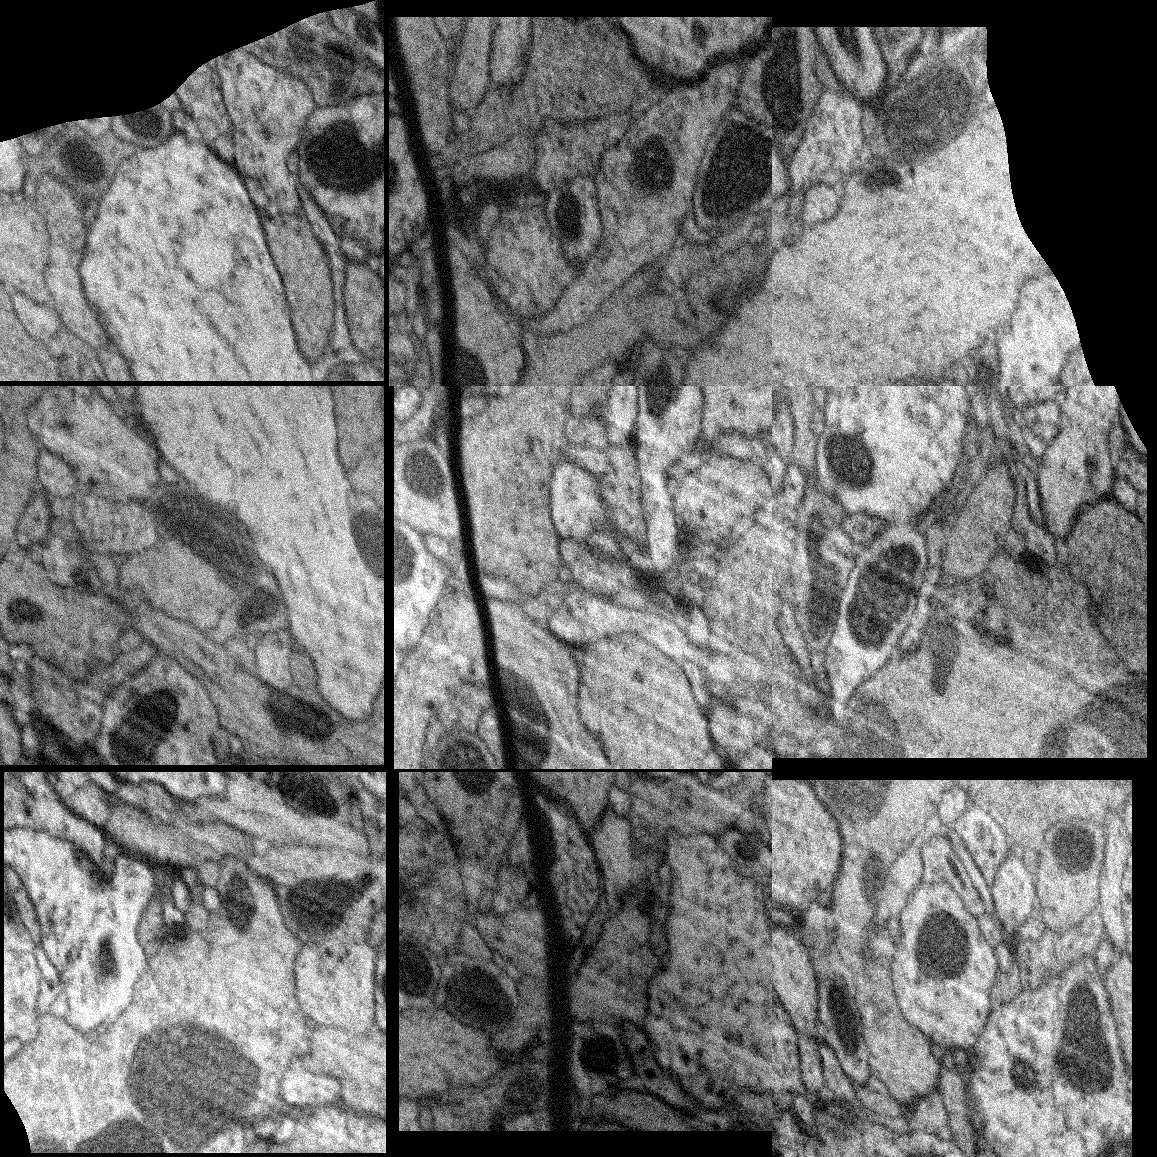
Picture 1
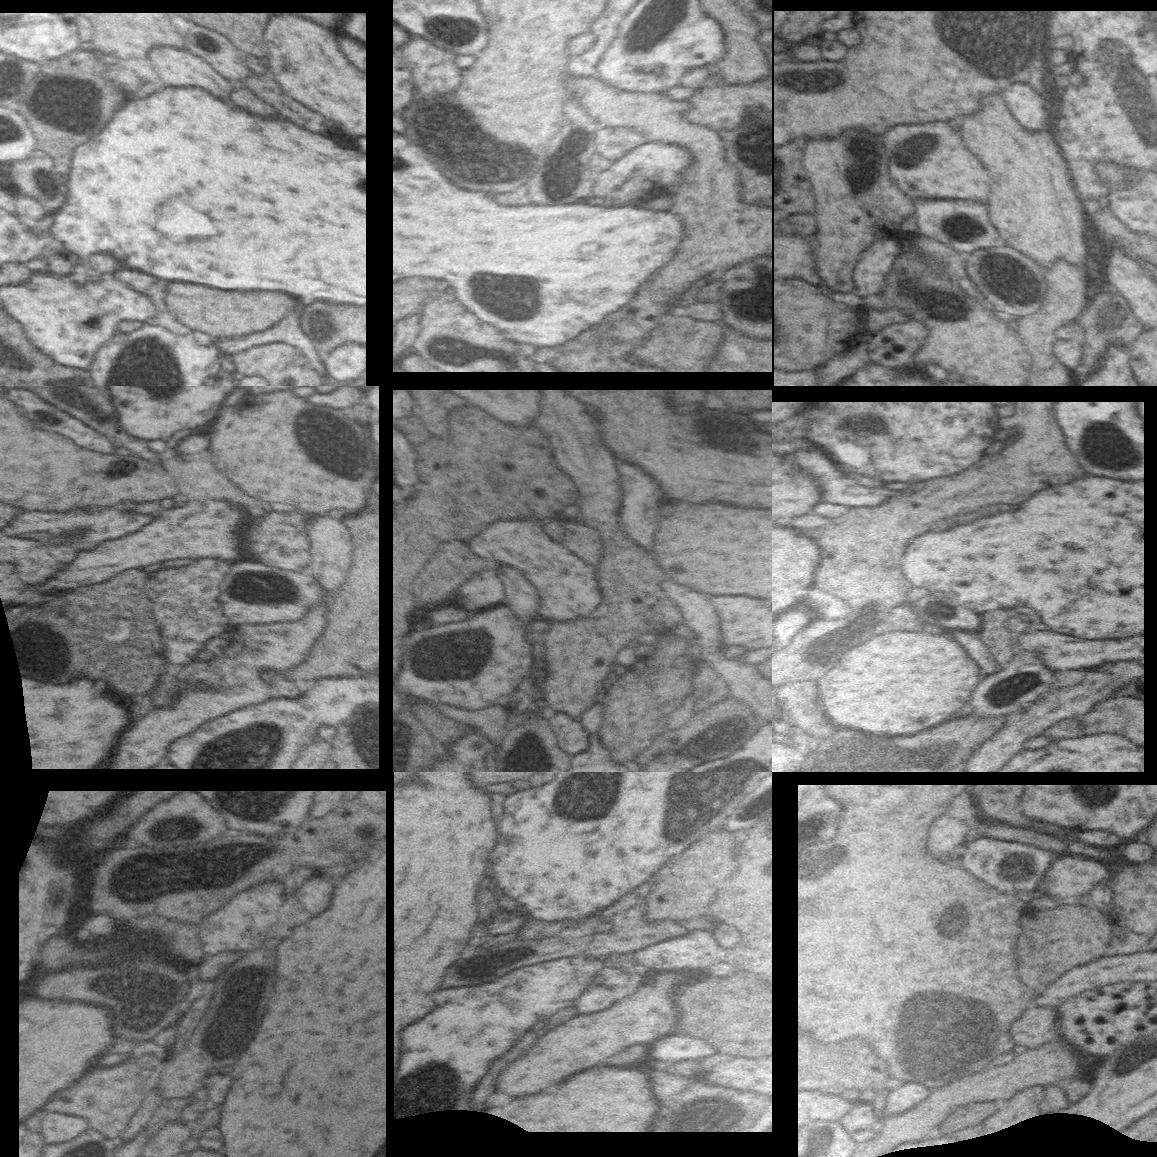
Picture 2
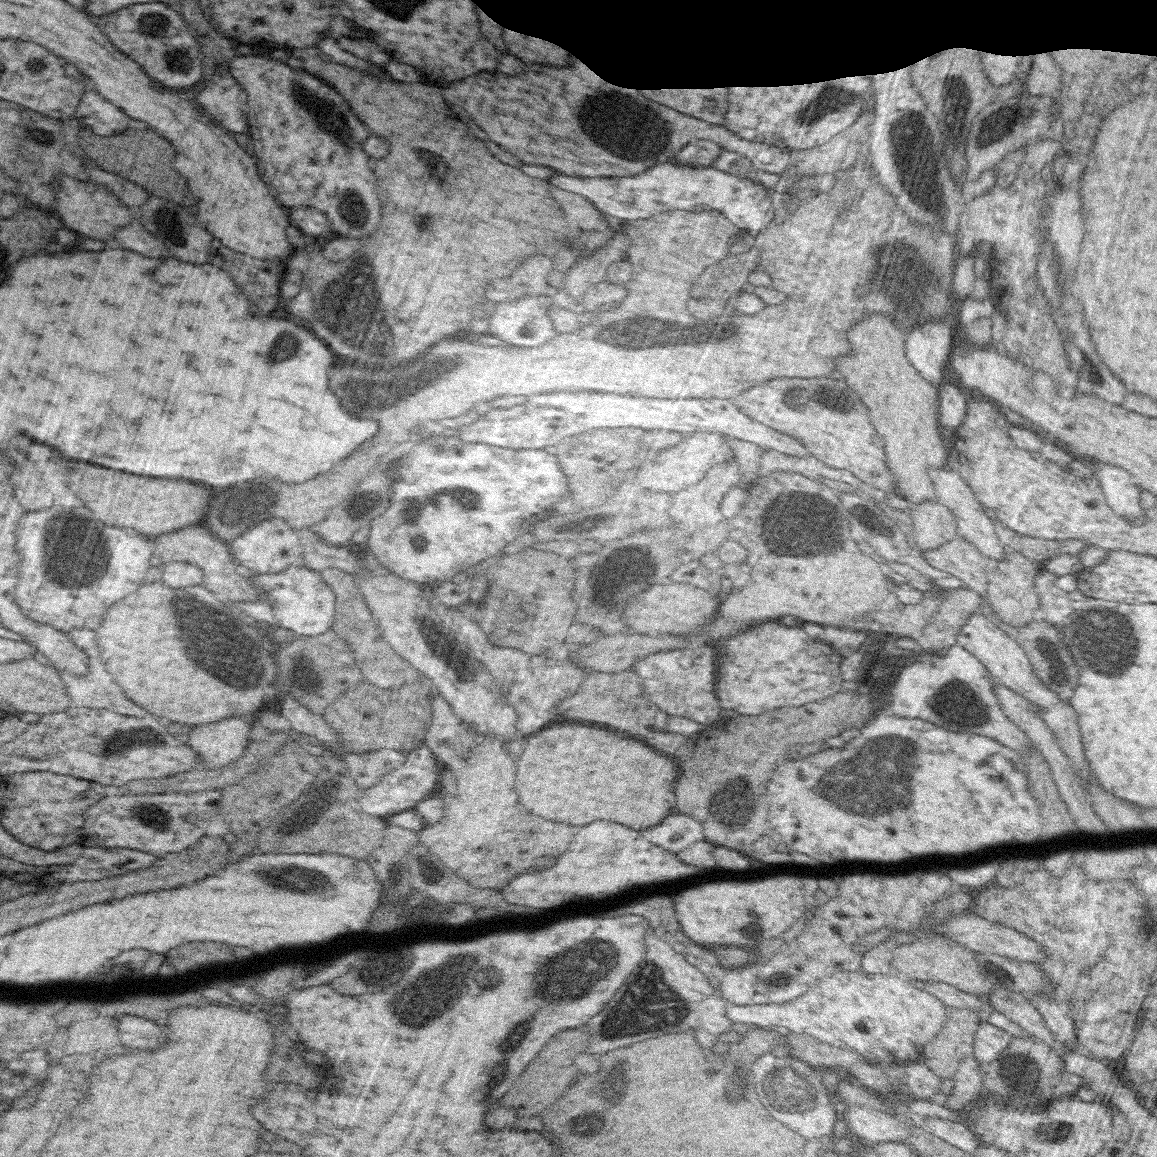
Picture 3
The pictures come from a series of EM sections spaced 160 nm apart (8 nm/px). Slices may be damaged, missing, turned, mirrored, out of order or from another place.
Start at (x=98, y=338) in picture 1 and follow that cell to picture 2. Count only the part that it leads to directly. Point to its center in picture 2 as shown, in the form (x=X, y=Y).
(x=173, y=67)

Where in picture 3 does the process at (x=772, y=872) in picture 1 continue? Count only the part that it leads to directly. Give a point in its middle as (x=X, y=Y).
(x=738, y=891)

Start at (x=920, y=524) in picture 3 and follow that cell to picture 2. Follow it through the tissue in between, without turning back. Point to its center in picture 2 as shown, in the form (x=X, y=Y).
(x=1067, y=297)

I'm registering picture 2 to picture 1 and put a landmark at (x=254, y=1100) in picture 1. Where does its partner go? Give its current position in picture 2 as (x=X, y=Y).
(x=1027, y=64)

